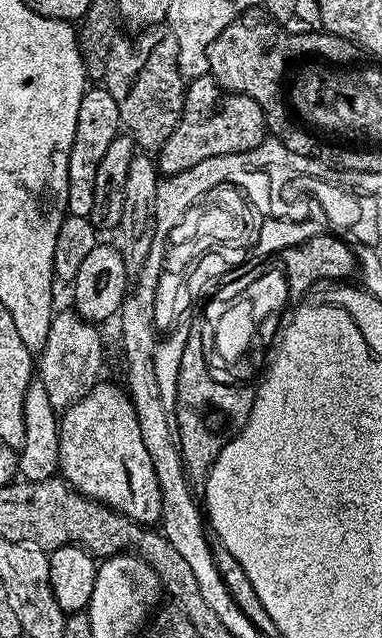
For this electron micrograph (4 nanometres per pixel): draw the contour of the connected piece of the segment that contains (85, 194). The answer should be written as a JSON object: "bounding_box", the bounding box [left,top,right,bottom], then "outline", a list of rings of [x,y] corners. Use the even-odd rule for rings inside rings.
{"bounding_box":[68,85,122,217],"outline":[[[92,85],[85,90],[82,105],[78,105],[78,125],[74,129],[74,145],[70,145],[70,165],[68,166],[68,210],[74,217],[89,217],[94,209],[94,177],[98,177],[98,165],[110,141],[121,134],[122,124],[118,105],[110,97],[107,87]]]}

